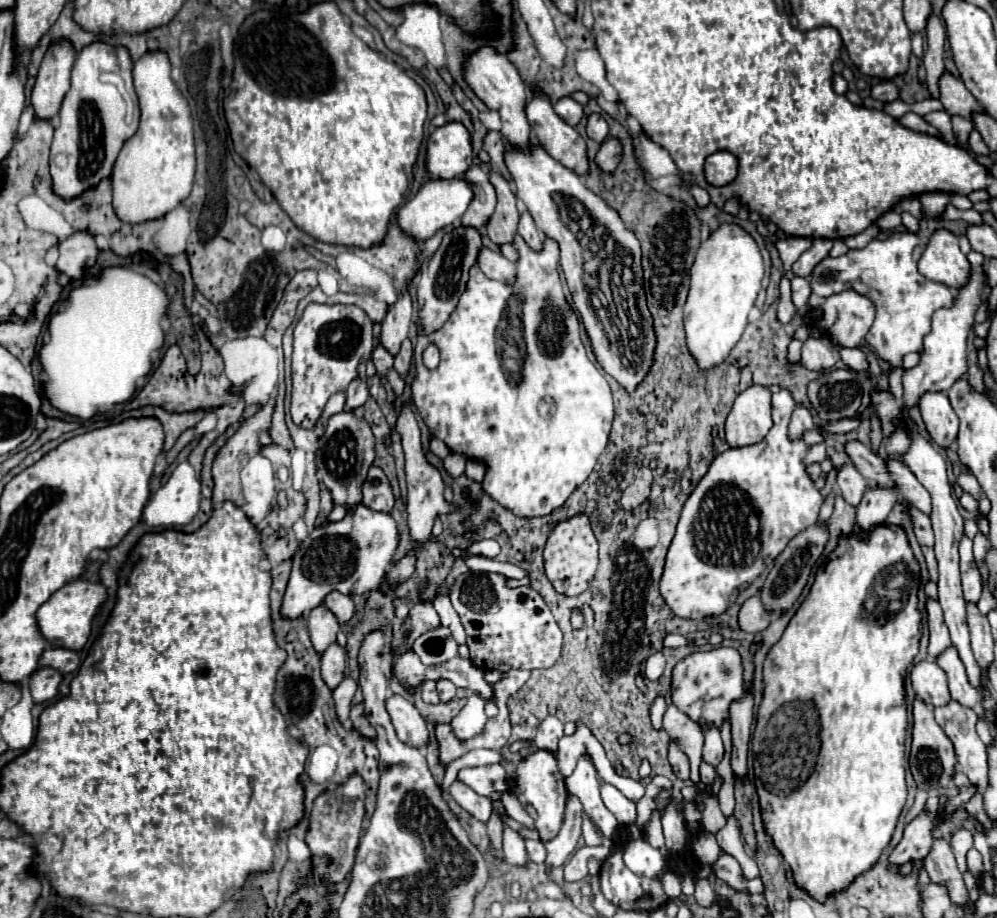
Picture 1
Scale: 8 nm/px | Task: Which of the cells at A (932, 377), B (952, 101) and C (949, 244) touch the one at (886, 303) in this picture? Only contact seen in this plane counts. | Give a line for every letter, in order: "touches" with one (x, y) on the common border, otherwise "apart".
A: touches (931, 321)
B: apart
C: touches (927, 277)

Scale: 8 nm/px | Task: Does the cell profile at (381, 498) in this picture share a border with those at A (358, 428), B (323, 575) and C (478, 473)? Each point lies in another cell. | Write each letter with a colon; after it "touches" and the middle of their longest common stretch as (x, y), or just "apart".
A: touches (364, 481)
B: touches (374, 509)
C: apart

